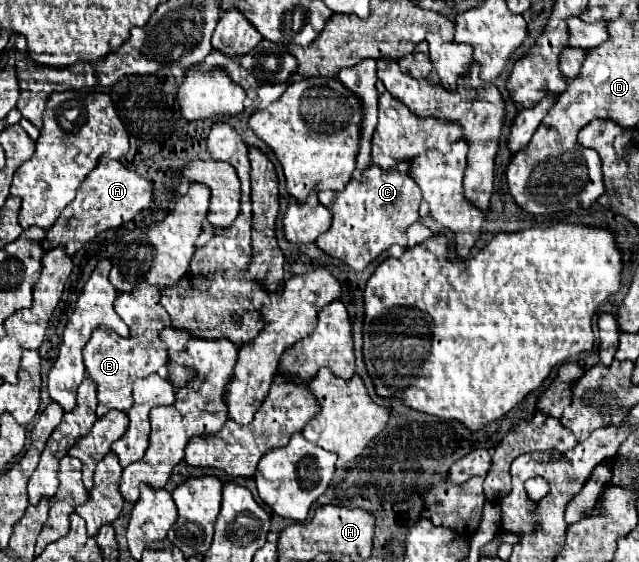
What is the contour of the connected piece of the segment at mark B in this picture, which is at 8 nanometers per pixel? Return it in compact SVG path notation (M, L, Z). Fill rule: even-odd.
M142 281L134 287L134 291L118 293L114 309L130 327L130 337L124 339L112 331L94 331L92 339L84 347L86 373L98 385L98 417L106 415L110 409L128 411L132 407L134 379L156 373L162 365L166 365L166 345L158 339L158 333L170 325L170 317L160 305L160 289Z

